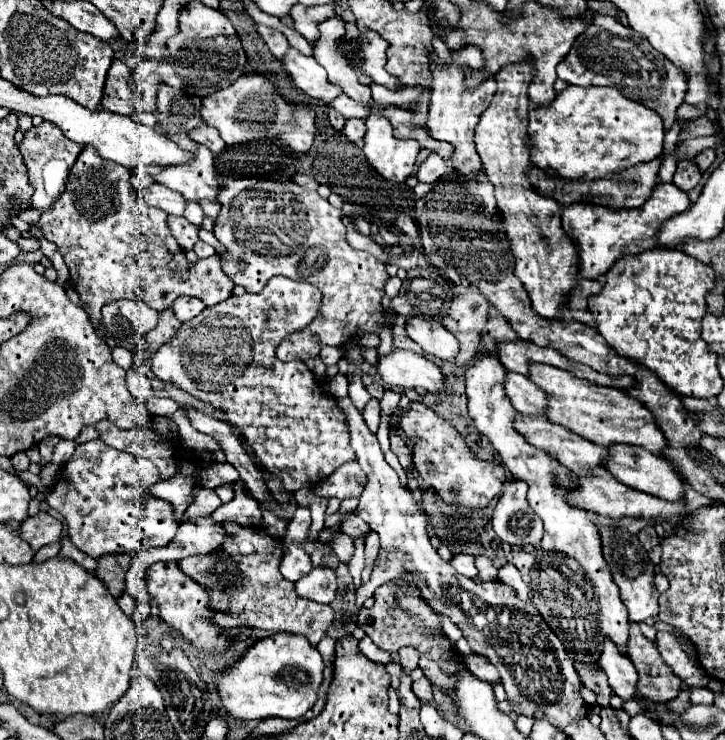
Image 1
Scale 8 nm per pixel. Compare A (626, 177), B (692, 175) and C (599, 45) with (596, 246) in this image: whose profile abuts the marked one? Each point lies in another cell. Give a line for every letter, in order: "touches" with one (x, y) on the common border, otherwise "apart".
A: touches (612, 208)
B: touches (678, 187)
C: apart

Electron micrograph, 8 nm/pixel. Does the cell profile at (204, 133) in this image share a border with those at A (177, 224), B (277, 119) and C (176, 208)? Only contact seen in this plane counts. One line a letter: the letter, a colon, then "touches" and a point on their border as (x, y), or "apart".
A: apart
B: touches (218, 132)
C: apart

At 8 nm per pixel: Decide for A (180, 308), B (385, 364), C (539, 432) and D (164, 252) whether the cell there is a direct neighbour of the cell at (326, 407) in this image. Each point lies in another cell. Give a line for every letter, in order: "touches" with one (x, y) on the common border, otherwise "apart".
A: touches (193, 317)
B: apart
C: apart
D: touches (218, 302)

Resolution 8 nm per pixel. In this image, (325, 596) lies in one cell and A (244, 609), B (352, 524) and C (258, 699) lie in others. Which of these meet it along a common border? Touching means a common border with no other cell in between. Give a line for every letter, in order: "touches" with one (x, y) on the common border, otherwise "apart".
A: touches (308, 599)
B: apart
C: apart

